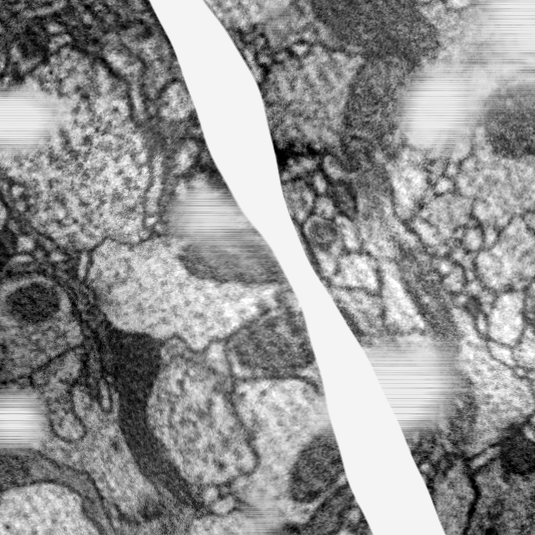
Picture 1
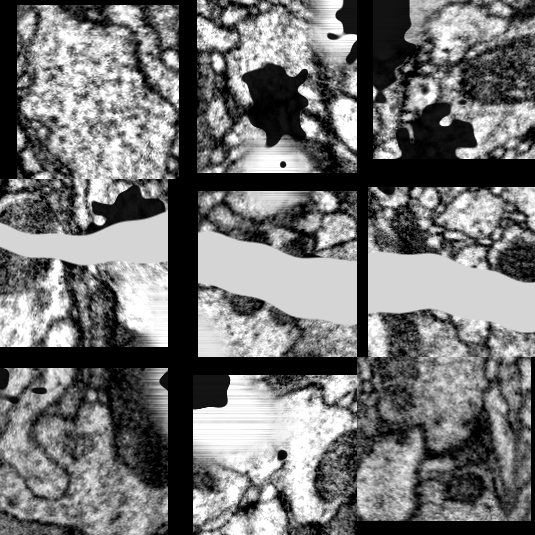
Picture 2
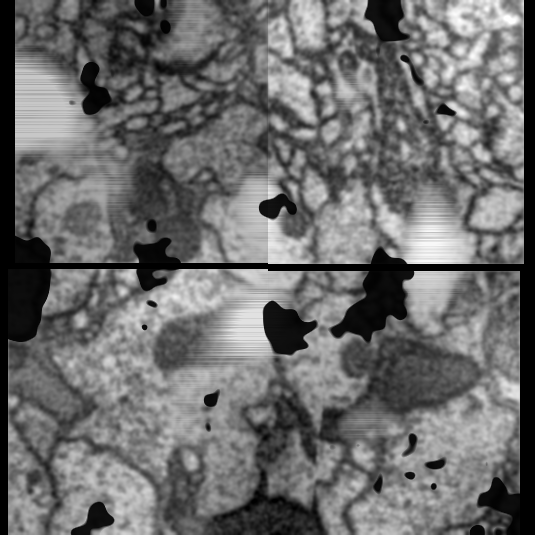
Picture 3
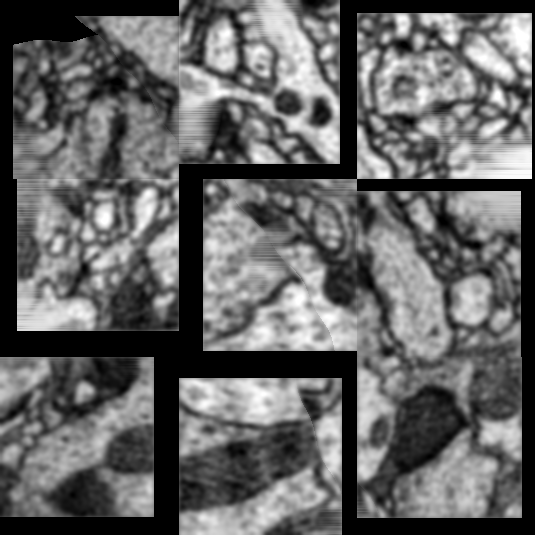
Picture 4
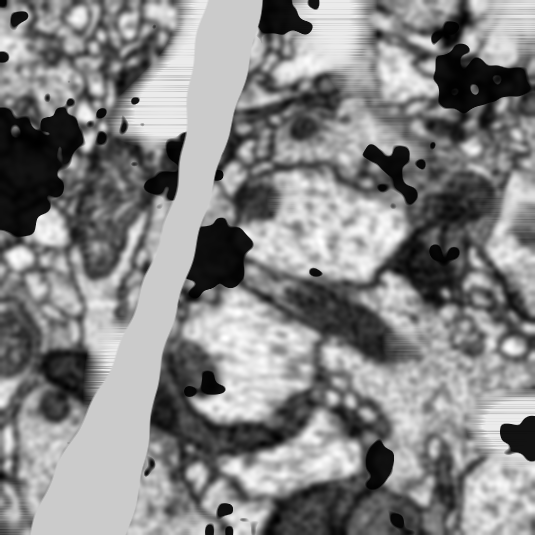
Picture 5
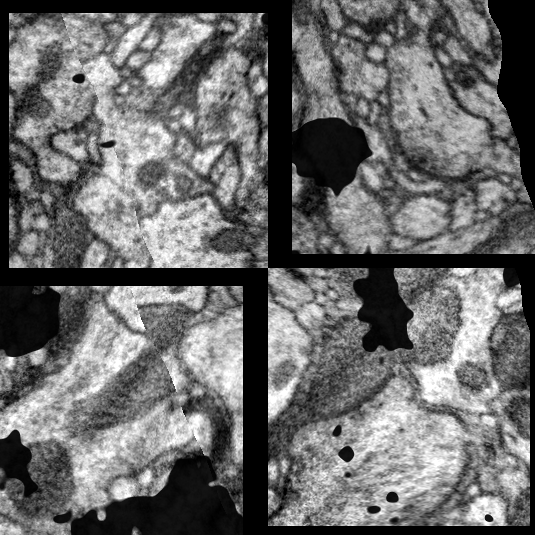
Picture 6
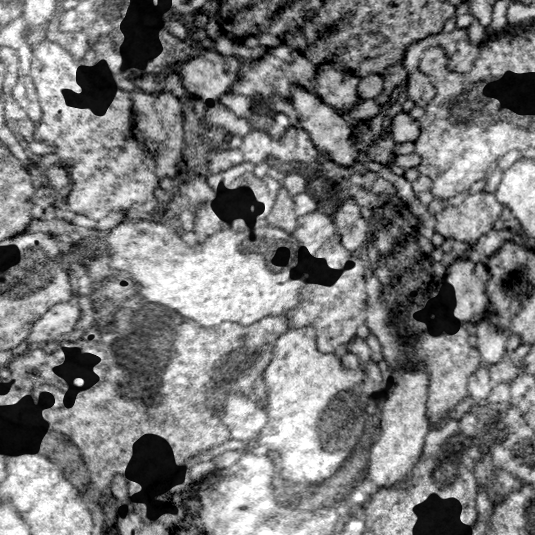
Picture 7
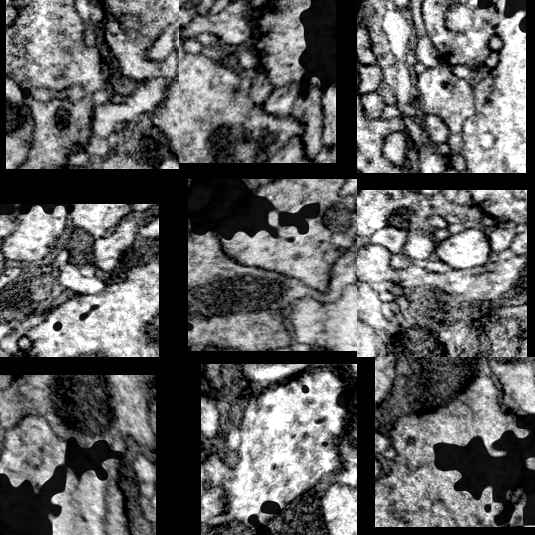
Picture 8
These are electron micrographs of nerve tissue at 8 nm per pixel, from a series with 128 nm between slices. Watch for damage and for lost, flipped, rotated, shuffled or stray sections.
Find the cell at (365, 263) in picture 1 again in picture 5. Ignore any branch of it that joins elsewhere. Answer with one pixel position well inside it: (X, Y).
(232, 175)

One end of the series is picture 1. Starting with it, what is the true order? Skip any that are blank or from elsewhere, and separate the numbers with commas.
1, 2, 7, 5, 3, 4, 6, 8

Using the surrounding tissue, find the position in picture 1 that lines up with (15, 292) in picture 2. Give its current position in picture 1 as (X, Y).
(32, 331)

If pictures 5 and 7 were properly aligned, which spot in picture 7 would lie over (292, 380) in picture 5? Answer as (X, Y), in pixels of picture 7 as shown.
(282, 433)

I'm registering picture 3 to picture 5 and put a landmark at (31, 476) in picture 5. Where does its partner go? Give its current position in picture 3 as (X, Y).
(489, 463)

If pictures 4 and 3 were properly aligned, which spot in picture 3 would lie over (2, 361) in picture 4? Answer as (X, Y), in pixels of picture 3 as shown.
(63, 233)

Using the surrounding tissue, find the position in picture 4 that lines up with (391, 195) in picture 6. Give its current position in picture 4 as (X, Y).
(440, 275)

